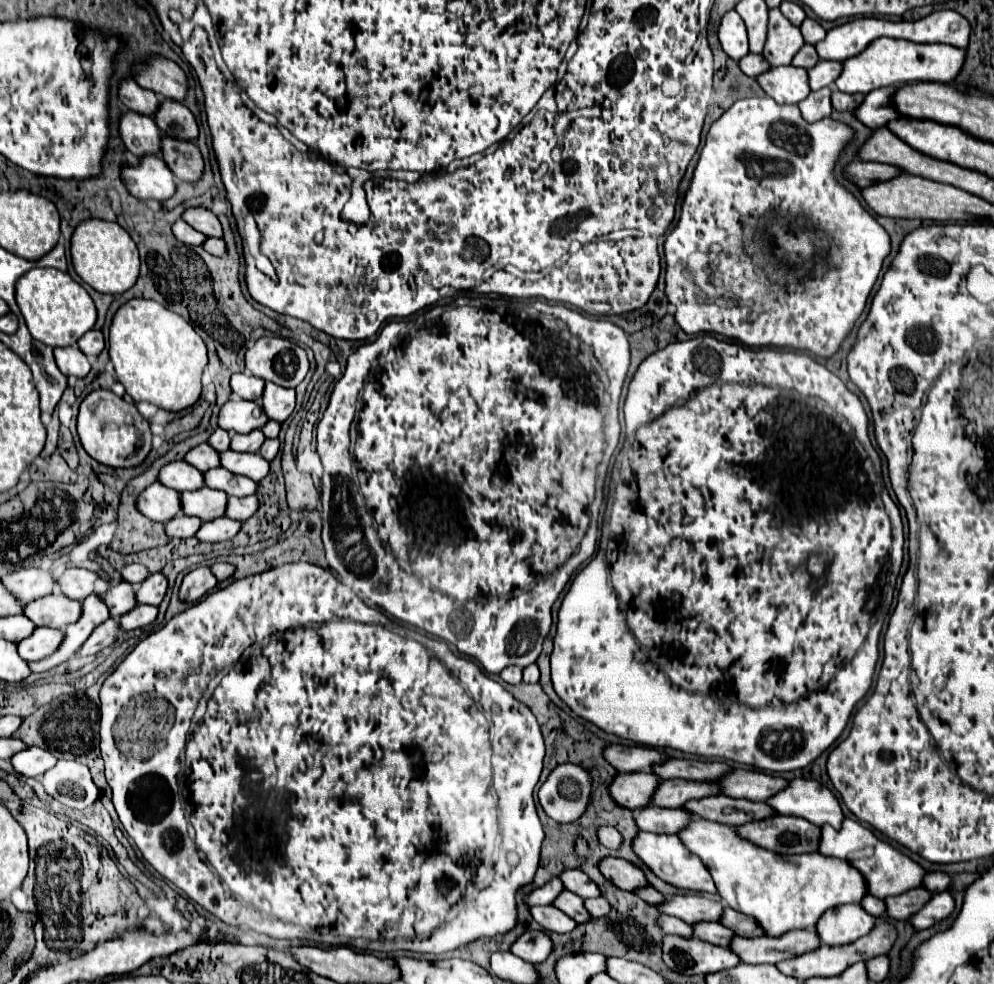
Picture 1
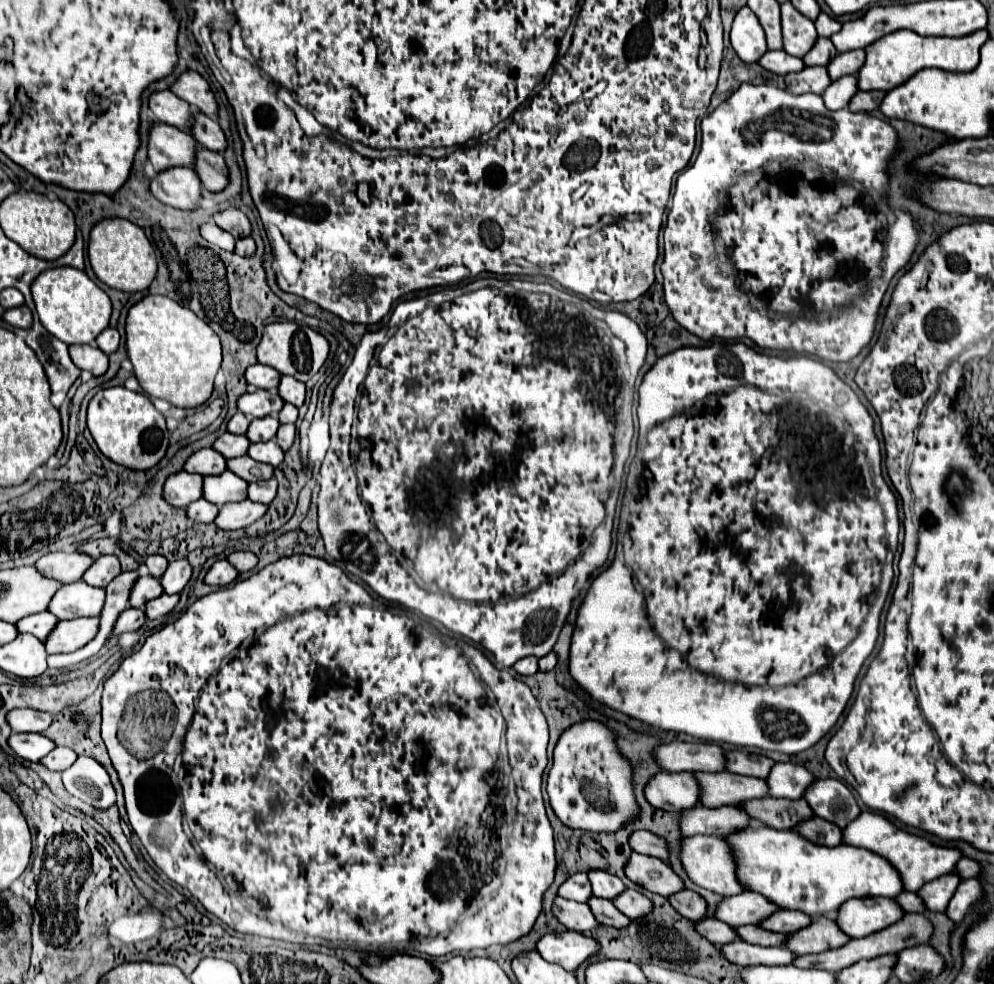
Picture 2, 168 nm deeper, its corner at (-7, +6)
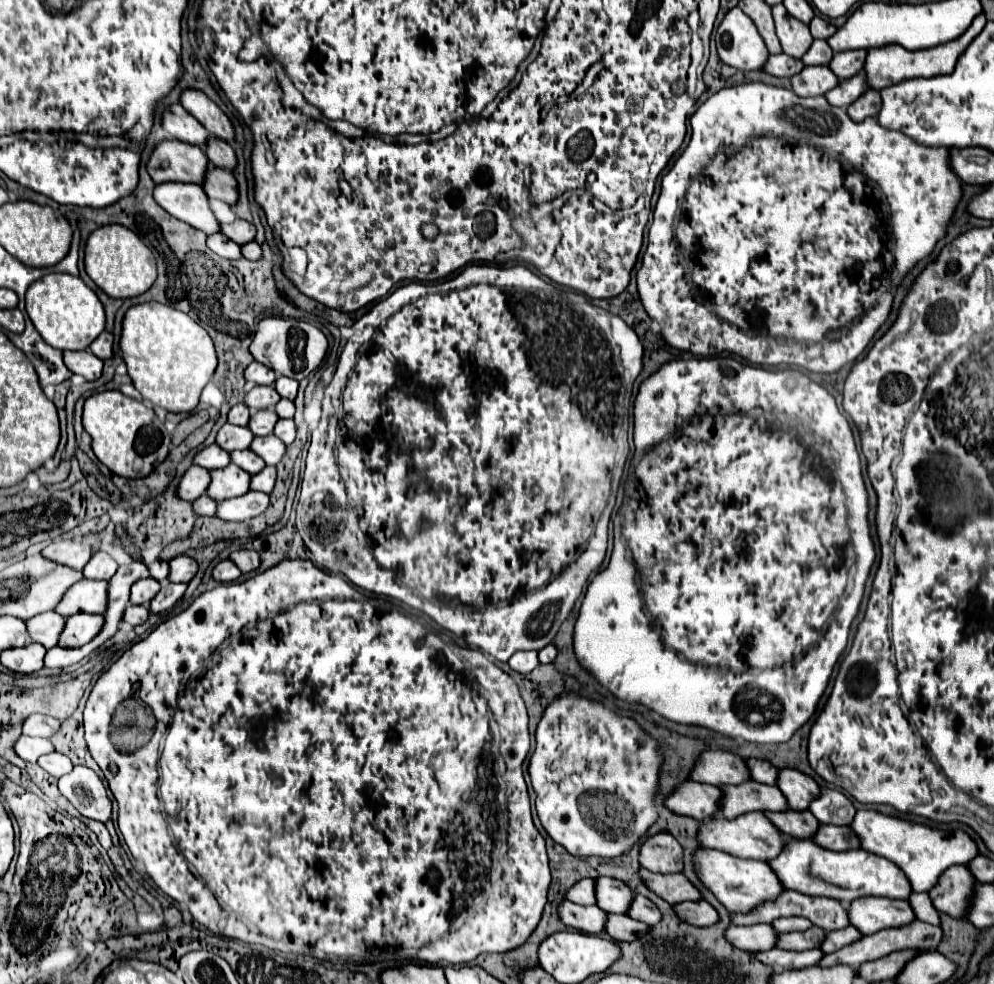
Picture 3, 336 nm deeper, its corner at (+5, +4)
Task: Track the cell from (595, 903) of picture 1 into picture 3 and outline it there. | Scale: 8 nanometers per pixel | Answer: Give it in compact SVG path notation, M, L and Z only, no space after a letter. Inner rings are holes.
M635 895L635 901L631 901L631 909L627 909L627 915L645 925L655 925L661 919L659 909L643 895Z

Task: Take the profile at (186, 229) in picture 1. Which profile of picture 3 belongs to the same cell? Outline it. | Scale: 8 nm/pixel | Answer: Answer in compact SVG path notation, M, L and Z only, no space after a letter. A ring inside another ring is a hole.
M213 233L211 237L207 237L207 247L213 253L217 253L219 257L241 259L241 247L237 243L233 243L231 239L227 239L223 233Z

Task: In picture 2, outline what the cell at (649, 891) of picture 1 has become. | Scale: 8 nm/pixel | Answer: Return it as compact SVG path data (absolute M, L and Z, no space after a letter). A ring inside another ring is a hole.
M683 889L675 895L669 897L669 901L673 903L673 907L687 919L691 921L699 921L707 915L707 901L695 893L695 891L689 891L689 889Z

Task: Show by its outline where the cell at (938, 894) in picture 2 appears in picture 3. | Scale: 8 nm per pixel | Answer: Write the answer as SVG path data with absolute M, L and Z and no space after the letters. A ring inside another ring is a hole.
M953 865L945 873L941 873L935 889L929 891L929 897L939 913L961 917L971 901L973 875L965 869L965 865Z

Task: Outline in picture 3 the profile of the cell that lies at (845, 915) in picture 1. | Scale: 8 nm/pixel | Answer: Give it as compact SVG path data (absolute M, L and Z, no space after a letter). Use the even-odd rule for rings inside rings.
M861 897L847 909L849 921L861 935L871 935L887 927L901 927L915 919L907 901L887 897Z

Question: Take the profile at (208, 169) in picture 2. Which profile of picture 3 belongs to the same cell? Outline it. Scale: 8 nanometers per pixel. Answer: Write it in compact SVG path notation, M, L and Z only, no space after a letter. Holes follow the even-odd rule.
M209 165L207 177L203 181L203 189L209 199L219 199L229 205L233 205L237 201L237 181L235 181L233 173L227 169Z

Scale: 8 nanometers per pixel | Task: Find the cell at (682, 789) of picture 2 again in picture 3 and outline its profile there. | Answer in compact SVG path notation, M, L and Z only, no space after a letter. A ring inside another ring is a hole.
M683 781L675 787L671 795L665 797L665 807L671 813L687 815L697 821L717 815L717 801L721 799L721 789L715 785Z

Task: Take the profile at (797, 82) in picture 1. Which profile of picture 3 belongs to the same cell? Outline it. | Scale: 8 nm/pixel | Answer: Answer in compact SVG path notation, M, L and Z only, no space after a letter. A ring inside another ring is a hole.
M805 67L801 73L791 77L791 89L799 97L815 97L831 91L839 79L829 67Z

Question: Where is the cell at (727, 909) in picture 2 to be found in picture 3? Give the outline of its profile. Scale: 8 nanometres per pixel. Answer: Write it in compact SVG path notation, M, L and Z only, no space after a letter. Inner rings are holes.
M783 891L775 901L763 901L751 913L729 913L733 925L771 923L779 917L805 917L815 927L835 931L849 925L845 907L827 897L807 897L797 891Z

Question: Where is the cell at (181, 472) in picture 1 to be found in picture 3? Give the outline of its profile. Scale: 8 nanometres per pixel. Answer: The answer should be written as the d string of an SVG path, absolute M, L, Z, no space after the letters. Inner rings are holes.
M209 445L205 449L201 449L195 457L193 457L193 465L199 465L203 469L223 469L225 465L229 465L229 453L223 451L219 445Z

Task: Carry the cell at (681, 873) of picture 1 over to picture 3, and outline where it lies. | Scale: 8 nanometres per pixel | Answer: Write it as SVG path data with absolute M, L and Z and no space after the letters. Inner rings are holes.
M701 847L699 853L695 853L693 861L695 875L699 881L727 907L727 911L751 911L755 905L775 899L783 887L777 881L775 873L769 869L765 861L751 861L751 859L741 859L741 857L731 857L731 853L723 853L719 849L705 849Z

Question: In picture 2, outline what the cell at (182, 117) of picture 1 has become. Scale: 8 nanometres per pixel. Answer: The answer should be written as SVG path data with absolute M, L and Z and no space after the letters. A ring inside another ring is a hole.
M203 113L195 115L195 129L191 131L191 135L205 149L211 149L211 151L217 151L217 153L223 153L227 149L227 137L221 131L219 123L213 121L211 117L203 115Z

